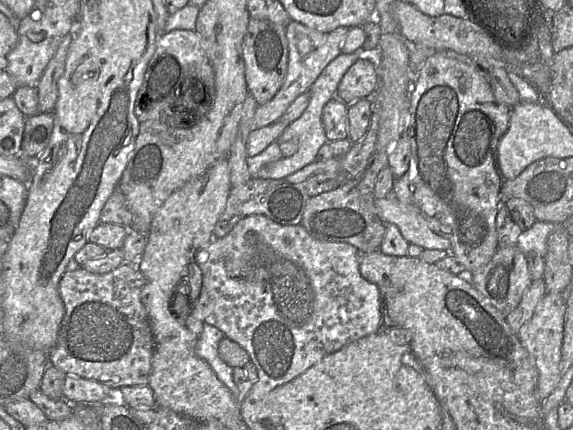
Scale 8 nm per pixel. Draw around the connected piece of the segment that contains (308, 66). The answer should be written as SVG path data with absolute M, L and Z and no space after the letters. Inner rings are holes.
M290 20L286 26L288 64L284 82L270 101L261 105L257 104L253 128L265 127L278 121L296 97L311 88L320 69L341 54L341 44L348 31L348 27L341 26L331 32L324 33L298 21Z

